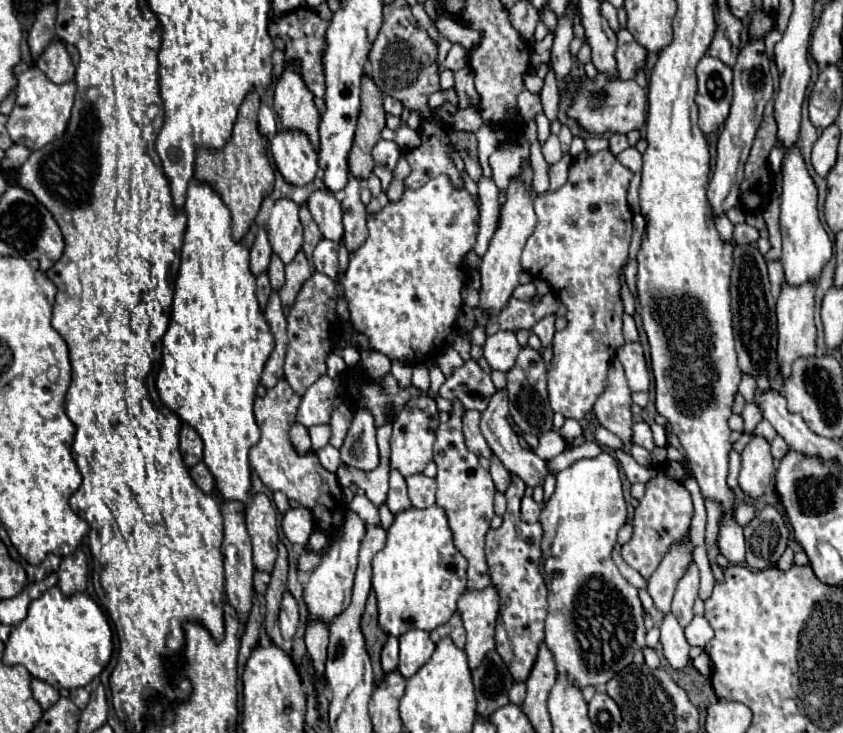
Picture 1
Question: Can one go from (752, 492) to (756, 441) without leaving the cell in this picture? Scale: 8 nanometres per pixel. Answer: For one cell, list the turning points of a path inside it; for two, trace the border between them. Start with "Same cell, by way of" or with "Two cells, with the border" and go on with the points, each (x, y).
Same cell, by way of (759, 469)

